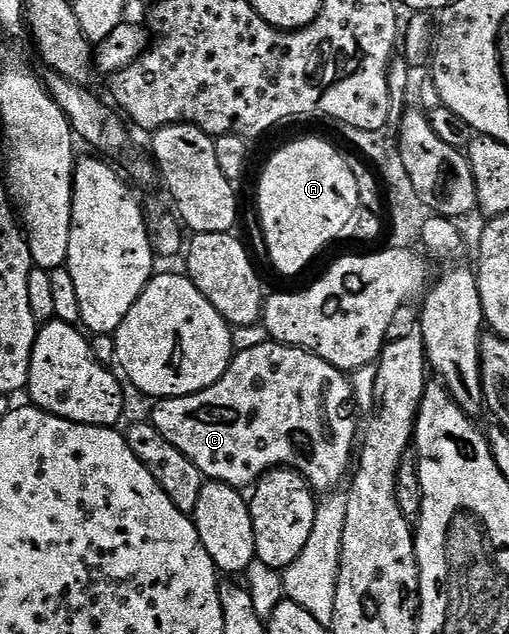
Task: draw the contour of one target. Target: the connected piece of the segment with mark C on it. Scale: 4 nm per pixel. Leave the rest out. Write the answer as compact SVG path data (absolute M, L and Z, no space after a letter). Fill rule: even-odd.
M269 341L237 352L224 377L211 387L184 397L157 400L153 404L152 422L207 480L250 489L270 471L293 468L306 478L315 492L321 493L340 486L346 470L352 467L349 451L358 431L358 419L354 416L354 391L346 379L349 378L343 372L311 351ZM329 391L338 391L338 420L334 428L326 424L326 394Z

